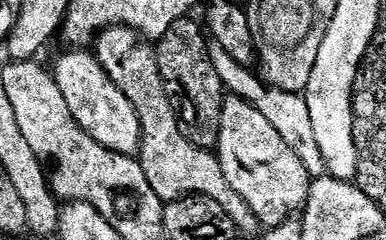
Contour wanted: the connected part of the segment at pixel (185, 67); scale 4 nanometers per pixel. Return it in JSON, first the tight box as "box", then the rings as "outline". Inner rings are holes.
{"box":[155,18,226,150],"outline":[[[192,18],[174,22],[174,26],[170,26],[170,30],[166,30],[166,34],[161,36],[155,45],[156,61],[184,139],[198,145],[199,148],[212,150],[220,137],[226,89],[222,78],[214,74],[196,76],[195,68],[200,68],[203,64],[205,67],[209,63],[209,41],[206,39],[205,29],[201,25],[200,28]]]}

